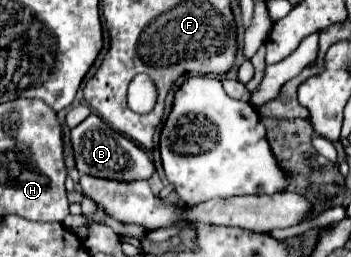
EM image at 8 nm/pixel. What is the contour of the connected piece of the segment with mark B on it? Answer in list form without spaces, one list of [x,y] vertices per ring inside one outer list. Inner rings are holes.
[[[90,114],[84,122],[80,122],[70,132],[74,160],[80,174],[118,180],[118,182],[132,182],[132,180],[150,180],[154,174],[154,164],[148,152],[128,140],[124,134],[112,130],[106,122],[102,122],[96,114]]]

